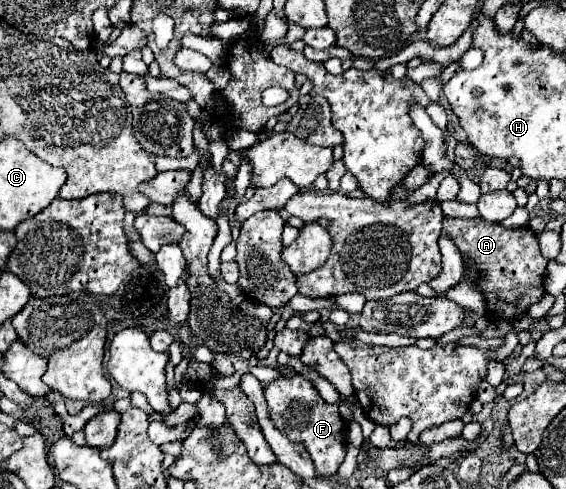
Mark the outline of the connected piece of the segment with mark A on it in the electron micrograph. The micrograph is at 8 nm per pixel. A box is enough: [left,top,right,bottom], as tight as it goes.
[442,217,548,321]

